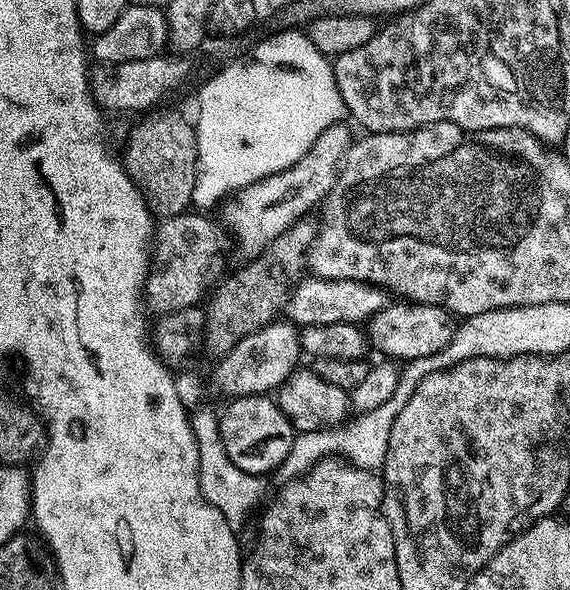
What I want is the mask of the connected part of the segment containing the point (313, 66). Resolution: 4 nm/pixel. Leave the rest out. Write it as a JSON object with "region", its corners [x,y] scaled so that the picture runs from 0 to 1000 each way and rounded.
{"region":[[[488,53],[472,58],[468,63],[472,66],[460,68],[451,80],[447,75],[440,83],[430,86],[423,98],[409,100],[391,108],[377,124],[367,125],[363,129],[365,136],[358,141],[358,149],[351,154],[351,190],[346,192],[344,202],[340,200],[347,273],[344,275],[344,312],[337,329],[339,353],[365,354],[358,351],[372,351],[379,342],[384,346],[395,334],[405,332],[446,307],[465,303],[481,293],[509,286],[509,280],[516,280],[516,273],[523,273],[523,266],[530,266],[539,259],[551,246],[551,239],[558,239],[558,232],[565,232],[565,225],[572,225],[575,219],[605,200],[607,190],[600,171],[600,158],[589,149],[589,132],[582,122],[582,107],[574,95],[561,90],[542,71],[539,58]]]}

